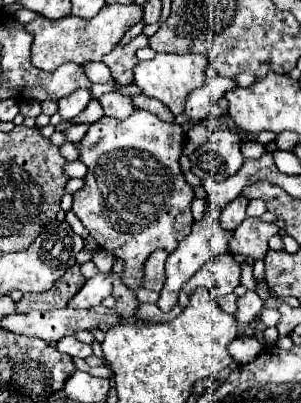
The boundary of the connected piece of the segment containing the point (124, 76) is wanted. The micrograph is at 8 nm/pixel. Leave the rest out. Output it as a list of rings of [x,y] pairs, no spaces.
[[[124,45],[124,47],[112,49],[108,55],[104,55],[102,61],[112,71],[112,79],[116,81],[116,85],[126,87],[126,85],[134,83],[134,65],[138,63],[136,51],[140,47],[146,47],[146,45]]]

